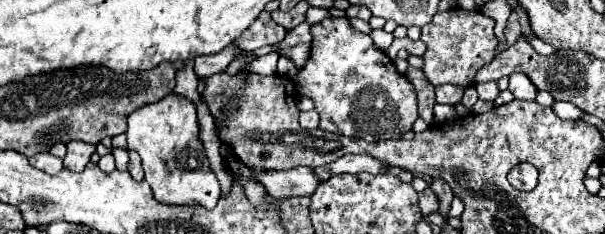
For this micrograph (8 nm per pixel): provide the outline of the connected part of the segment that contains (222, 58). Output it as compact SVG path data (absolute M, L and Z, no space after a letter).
M229 45L229 49L223 49L221 53L215 55L201 55L195 59L195 75L199 79L205 79L209 75L221 73L227 69L227 65L235 59L235 55L239 53L239 49L235 45Z

